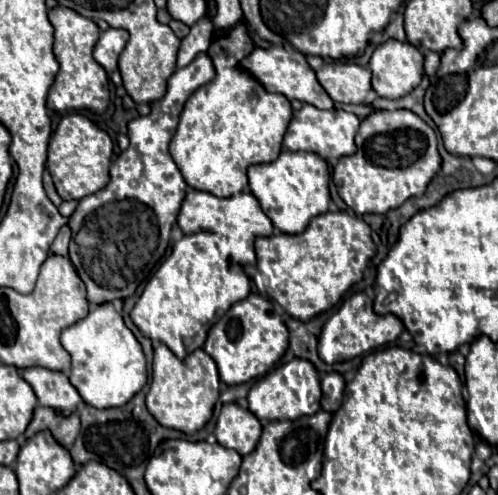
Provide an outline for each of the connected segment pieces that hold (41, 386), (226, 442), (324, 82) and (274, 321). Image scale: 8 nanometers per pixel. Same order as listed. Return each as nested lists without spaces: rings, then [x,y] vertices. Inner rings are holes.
[[[30,367],[22,371],[22,377],[34,389],[40,407],[52,407],[62,417],[76,413],[82,397],[64,373],[42,367]]]
[[[230,403],[222,407],[213,433],[203,441],[210,445],[220,443],[228,449],[238,451],[240,455],[248,455],[256,447],[260,433],[262,433],[260,421],[248,409]]]
[[[330,61],[320,71],[316,71],[316,79],[334,103],[366,103],[366,97],[372,89],[372,73],[366,67],[354,63]]]
[[[250,293],[244,301],[232,305],[226,315],[210,329],[208,339],[204,343],[204,351],[216,361],[220,379],[226,385],[248,383],[250,379],[258,379],[268,373],[288,349],[288,329],[282,323],[280,315],[274,311],[274,305]]]

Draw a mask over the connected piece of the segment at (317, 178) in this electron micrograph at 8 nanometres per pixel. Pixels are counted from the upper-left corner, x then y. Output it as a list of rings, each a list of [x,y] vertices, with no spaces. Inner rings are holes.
[[[282,149],[276,161],[266,165],[252,165],[248,169],[248,183],[264,213],[282,233],[302,233],[312,217],[328,211],[330,169],[328,163],[316,153],[292,153],[288,149]]]

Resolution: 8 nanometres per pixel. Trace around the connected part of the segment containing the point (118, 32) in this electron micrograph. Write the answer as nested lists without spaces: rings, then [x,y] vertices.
[[[108,29],[100,35],[94,49],[94,59],[100,67],[104,67],[106,73],[112,73],[118,67],[118,57],[126,47],[126,41],[128,33],[122,29]]]

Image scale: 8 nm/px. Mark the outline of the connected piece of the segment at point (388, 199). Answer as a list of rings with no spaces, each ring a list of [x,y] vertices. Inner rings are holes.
[[[408,109],[370,113],[360,123],[360,129],[356,135],[356,147],[358,147],[358,151],[354,155],[342,157],[338,161],[338,165],[334,167],[332,178],[338,185],[339,196],[358,215],[388,213],[390,209],[398,209],[406,199],[420,197],[426,191],[426,185],[432,181],[432,177],[436,175],[436,171],[440,169],[440,163],[442,163],[434,129]]]

